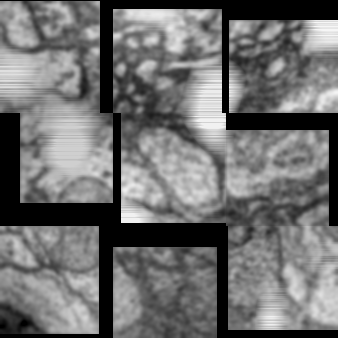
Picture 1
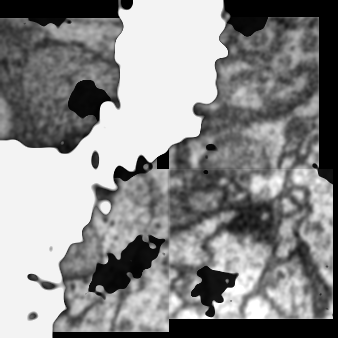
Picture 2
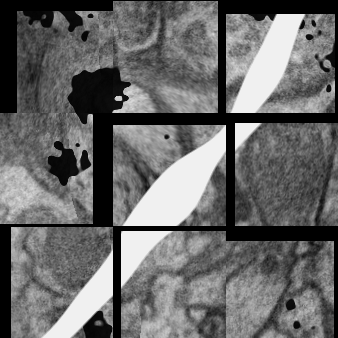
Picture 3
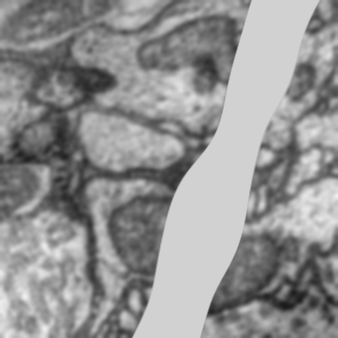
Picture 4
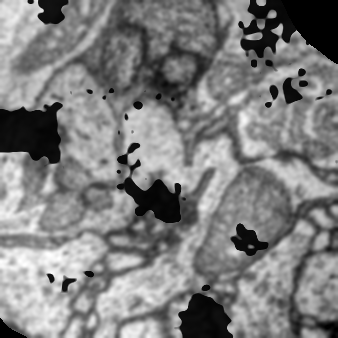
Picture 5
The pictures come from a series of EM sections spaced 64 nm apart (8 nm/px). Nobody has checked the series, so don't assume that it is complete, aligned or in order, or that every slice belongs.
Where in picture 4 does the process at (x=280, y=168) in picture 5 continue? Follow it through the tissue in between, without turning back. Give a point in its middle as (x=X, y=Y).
(x=138, y=229)

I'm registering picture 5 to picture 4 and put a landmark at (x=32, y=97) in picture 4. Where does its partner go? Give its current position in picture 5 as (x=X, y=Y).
(x=139, y=43)

